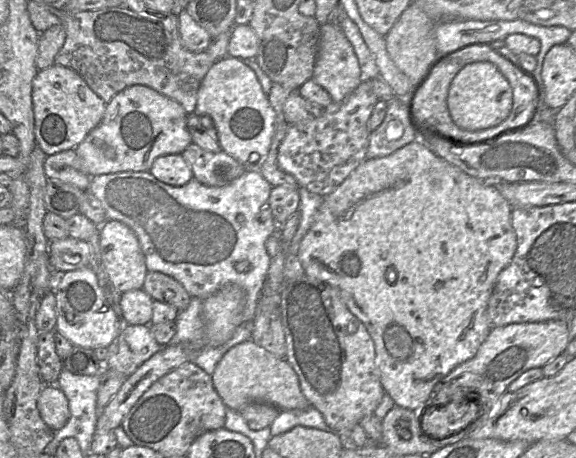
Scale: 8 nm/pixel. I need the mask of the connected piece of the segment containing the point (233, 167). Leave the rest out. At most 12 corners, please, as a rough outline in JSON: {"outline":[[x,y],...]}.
{"outline":[[191,143],[182,156],[193,179],[225,186],[246,170],[223,150]]}

